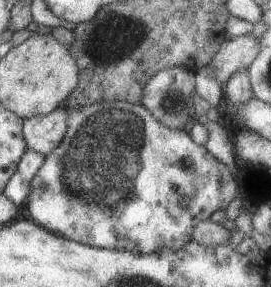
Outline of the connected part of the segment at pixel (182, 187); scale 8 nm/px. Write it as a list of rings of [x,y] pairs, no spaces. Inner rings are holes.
[[[113,100],[112,102],[94,102],[84,107],[78,107],[78,109],[68,109],[66,132],[62,137],[62,141],[44,156],[44,163],[40,165],[40,169],[36,171],[34,177],[30,180],[30,191],[24,201],[33,221],[52,233],[90,247],[117,249],[118,251],[134,253],[134,255],[148,255],[149,253],[154,253],[154,251],[160,251],[160,249],[178,251],[182,245],[189,242],[192,231],[194,231],[194,227],[199,221],[208,220],[208,217],[218,209],[226,209],[234,197],[238,195],[238,192],[236,179],[232,177],[230,169],[224,163],[218,161],[206,147],[194,143],[187,132],[164,127],[162,123],[158,123],[150,115],[150,111],[146,111],[144,106],[139,103],[131,104]],[[186,196],[189,198],[188,204],[186,207],[182,207],[180,201]]]

